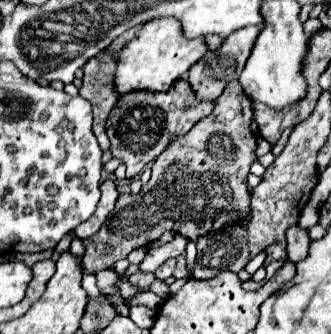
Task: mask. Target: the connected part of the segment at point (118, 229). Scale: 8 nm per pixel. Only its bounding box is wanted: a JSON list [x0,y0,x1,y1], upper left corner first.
[82,80,256,272]

